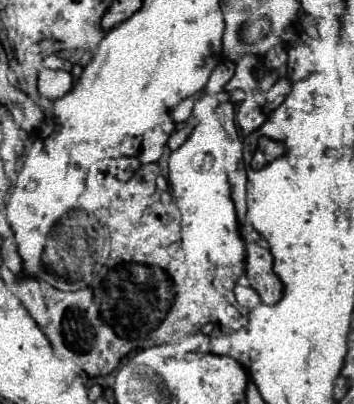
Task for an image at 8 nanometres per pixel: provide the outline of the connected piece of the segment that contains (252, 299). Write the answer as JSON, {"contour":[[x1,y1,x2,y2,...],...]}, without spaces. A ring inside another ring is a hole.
{"contour":[[235,285,235,297,237,297,237,303,245,309,253,309,261,303,259,295,251,289,251,287,241,287,241,285]]}

